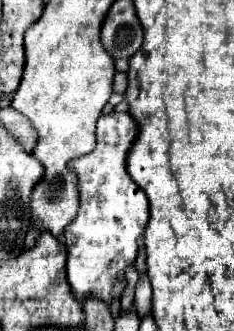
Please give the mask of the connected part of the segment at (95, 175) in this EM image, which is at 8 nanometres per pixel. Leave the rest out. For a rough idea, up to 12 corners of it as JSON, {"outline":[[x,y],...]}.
{"outline":[[102,114],[70,162],[70,288],[112,304],[136,260],[148,198],[126,172],[132,114]]}

